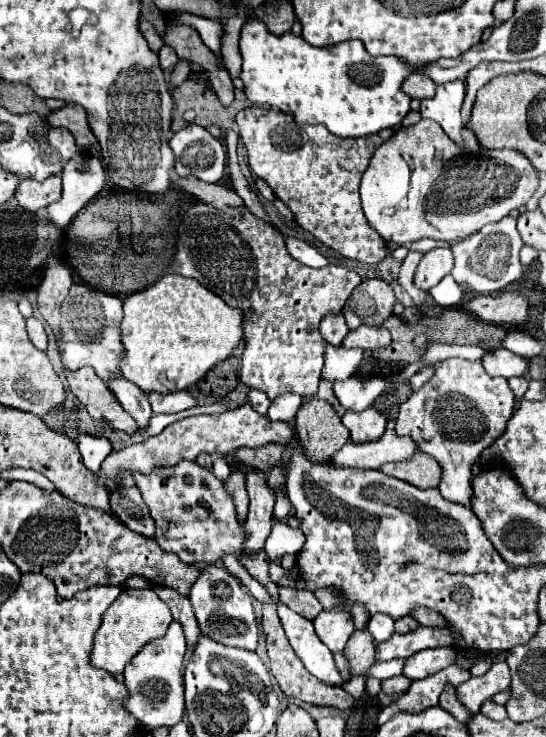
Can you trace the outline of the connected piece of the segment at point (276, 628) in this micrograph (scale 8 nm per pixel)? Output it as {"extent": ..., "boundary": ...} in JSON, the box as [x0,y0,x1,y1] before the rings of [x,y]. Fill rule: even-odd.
{"extent":[263,605,355,711],"boundary":[[[263,605],[263,633],[267,639],[267,655],[269,655],[269,667],[273,677],[277,679],[281,691],[289,697],[295,697],[299,701],[311,703],[311,705],[327,705],[327,707],[337,707],[341,711],[353,707],[355,699],[343,689],[343,687],[335,687],[335,685],[327,685],[323,681],[319,681],[317,677],[313,677],[301,663],[301,659],[295,655],[293,647],[289,645],[289,639],[281,627],[281,621],[277,617],[277,611],[273,605]]]}

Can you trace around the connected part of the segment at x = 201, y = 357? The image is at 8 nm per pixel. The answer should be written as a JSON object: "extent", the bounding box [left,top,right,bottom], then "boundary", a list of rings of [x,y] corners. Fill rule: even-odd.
{"extent":[119,273,243,393],"boundary":[[[175,273],[125,297],[123,311],[121,343],[125,355],[119,371],[145,393],[171,393],[195,385],[213,365],[231,357],[243,339],[241,309],[229,307],[199,281]]]}

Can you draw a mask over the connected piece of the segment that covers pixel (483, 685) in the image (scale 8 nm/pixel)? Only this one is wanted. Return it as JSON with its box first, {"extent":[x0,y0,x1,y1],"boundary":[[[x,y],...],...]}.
{"extent":[457,661,511,713],"boundary":[[[497,661],[481,677],[471,677],[463,685],[459,685],[457,697],[463,705],[467,705],[467,709],[477,713],[479,707],[483,705],[483,701],[487,701],[493,695],[509,689],[509,683],[511,683],[511,675],[509,675],[509,667],[507,667],[506,661]]]}

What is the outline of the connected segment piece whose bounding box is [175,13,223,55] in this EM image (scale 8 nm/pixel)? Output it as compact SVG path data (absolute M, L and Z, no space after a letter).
M175 13L175 19L179 19L181 23L189 23L189 25L193 25L193 27L199 31L203 43L205 43L211 51L215 51L215 53L219 55L221 33L223 33L223 25L221 25L221 23L217 23L217 21L209 21L209 19L205 19L205 17L189 15L189 13Z

